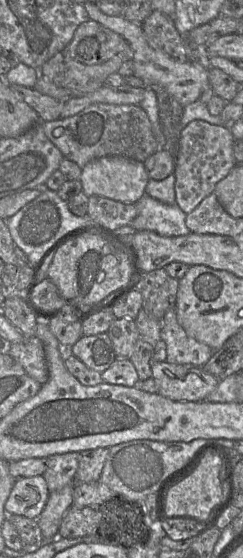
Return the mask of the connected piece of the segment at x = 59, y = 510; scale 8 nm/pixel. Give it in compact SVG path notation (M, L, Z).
M73 483L49 493L45 508L38 517L38 525L45 542L51 542L59 535L59 527L67 511L73 506Z

